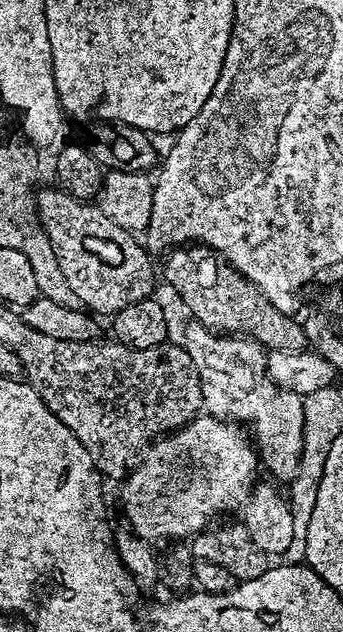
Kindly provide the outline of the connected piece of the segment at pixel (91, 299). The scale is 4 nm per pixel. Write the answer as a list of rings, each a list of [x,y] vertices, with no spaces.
[[[57,187],[37,193],[37,212],[55,248],[69,291],[74,296],[78,295],[83,300],[81,303],[94,314],[113,314],[151,295],[155,291],[156,281],[147,245],[129,228],[113,220],[105,207],[84,202],[83,197],[65,187]]]

